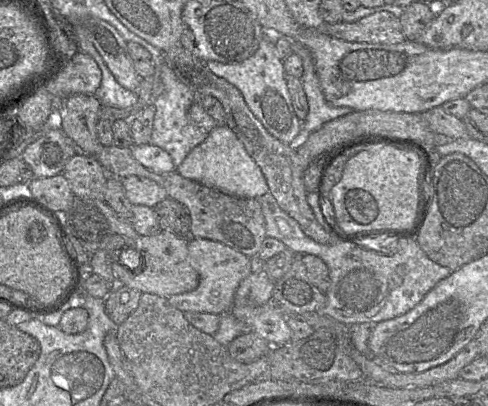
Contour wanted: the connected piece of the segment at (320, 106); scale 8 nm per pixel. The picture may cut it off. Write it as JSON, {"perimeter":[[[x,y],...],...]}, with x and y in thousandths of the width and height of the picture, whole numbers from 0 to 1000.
{"perimeter":[[[598,101],[598,121],[619,143],[621,153],[621,182],[615,195],[631,249],[631,283],[617,303],[613,340],[627,340],[668,300],[717,281],[725,271],[717,264],[686,264],[674,256],[658,222],[643,143],[635,123],[605,101]]]}

